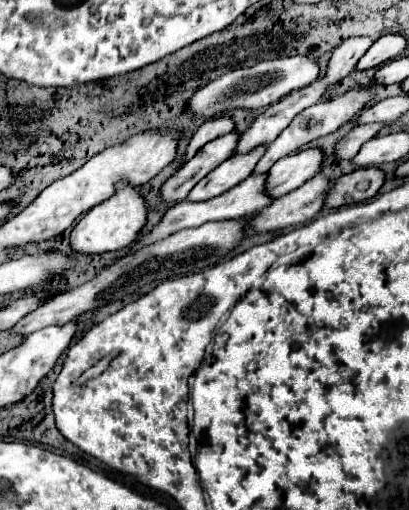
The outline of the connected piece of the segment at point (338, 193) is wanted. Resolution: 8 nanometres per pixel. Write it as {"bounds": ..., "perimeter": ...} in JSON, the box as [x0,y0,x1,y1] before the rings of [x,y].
{"bounds":[325,168,385,208],"perimeter":[[[357,168],[351,174],[343,174],[333,182],[329,198],[325,198],[325,208],[341,208],[369,200],[383,186],[383,180],[385,172],[379,168]]]}

